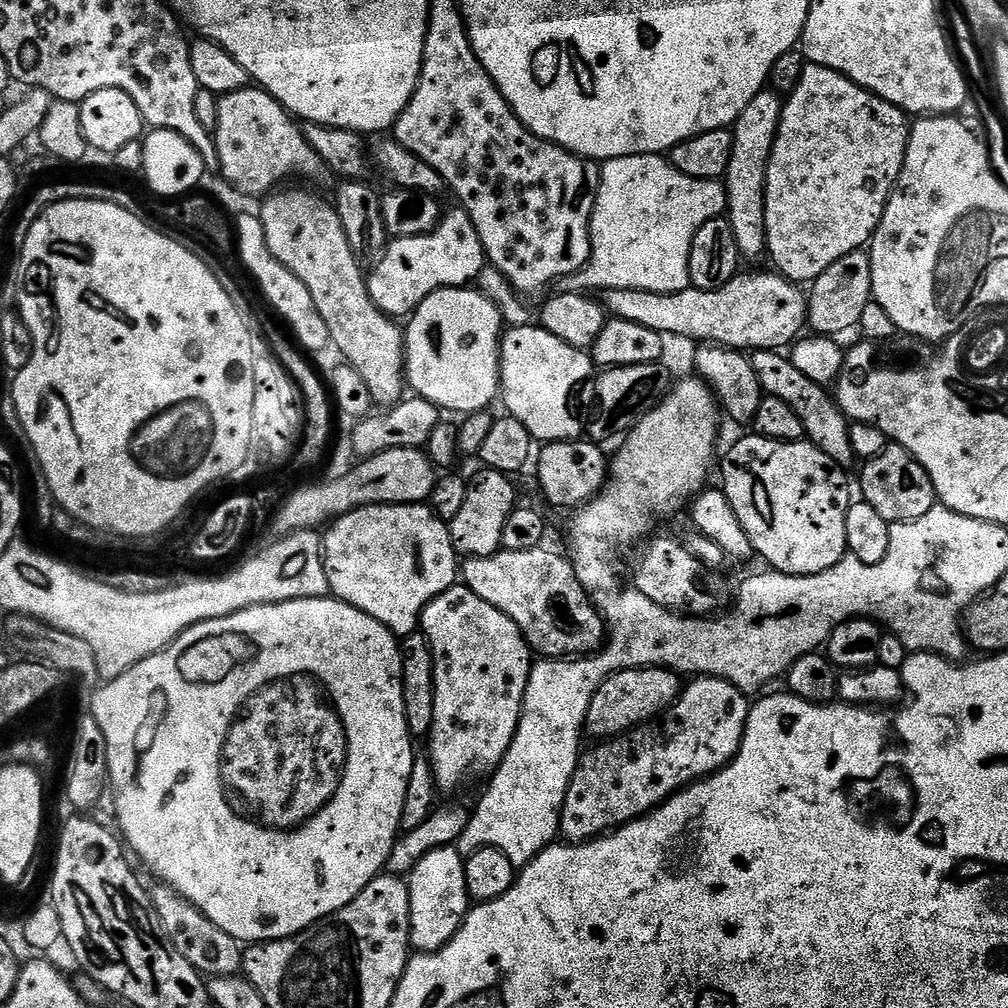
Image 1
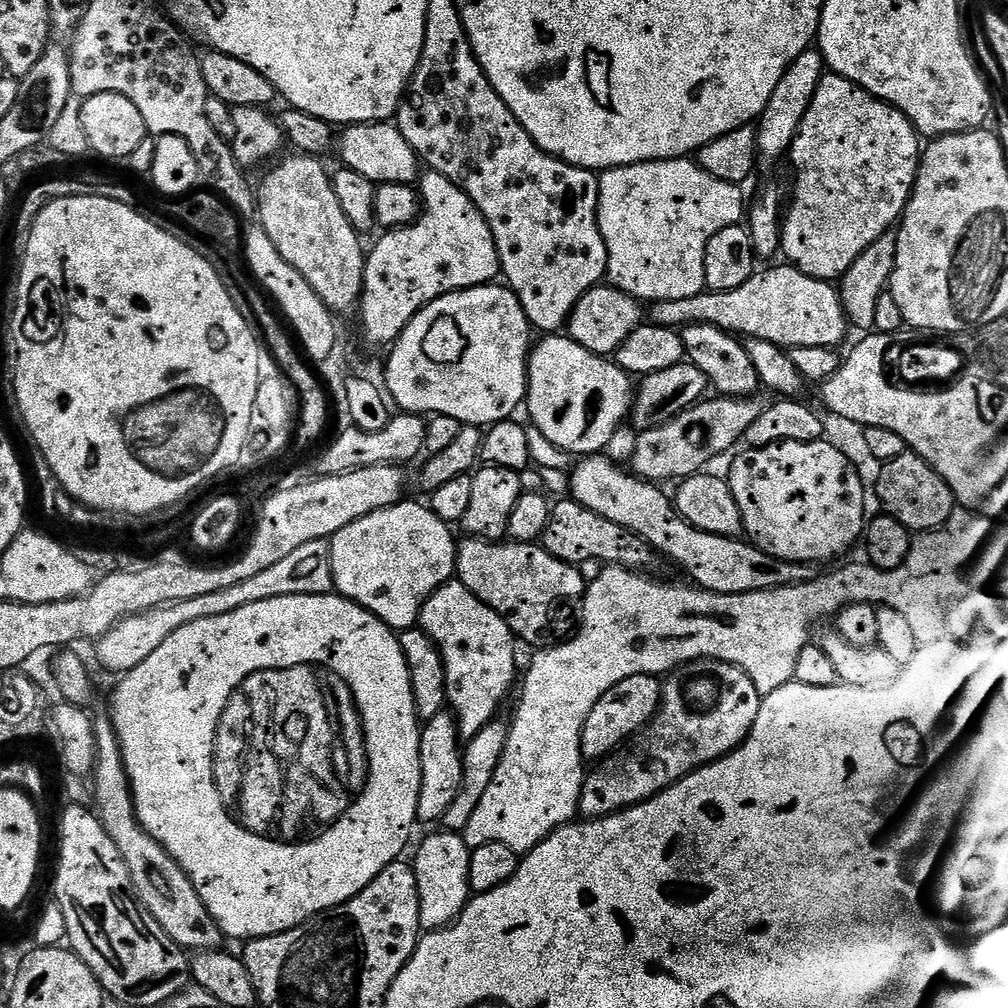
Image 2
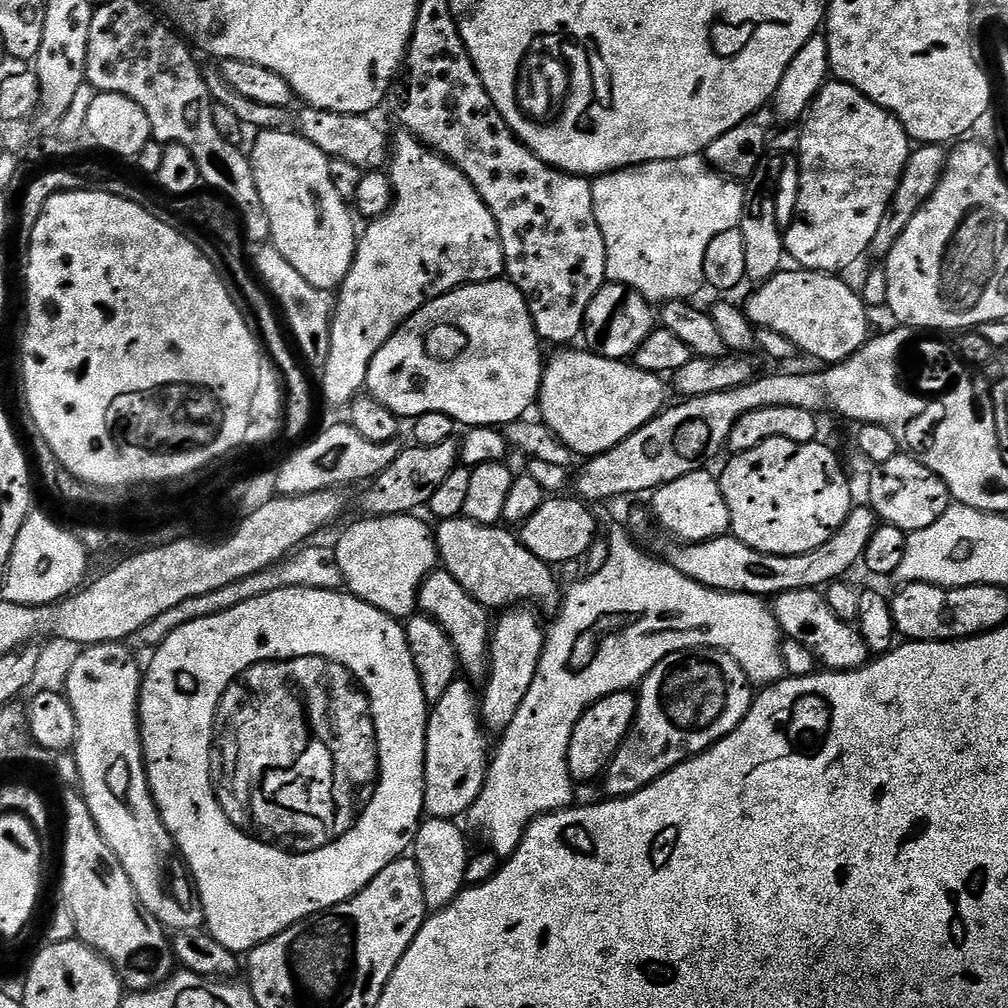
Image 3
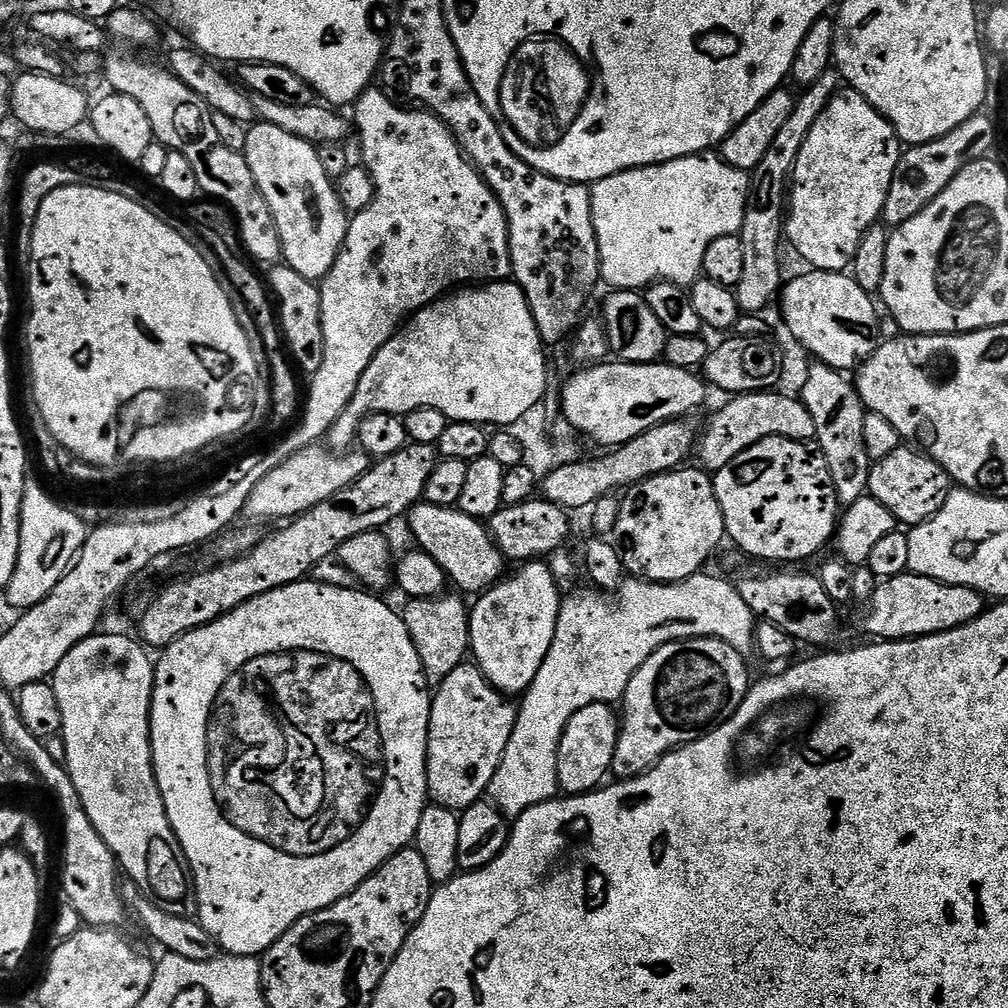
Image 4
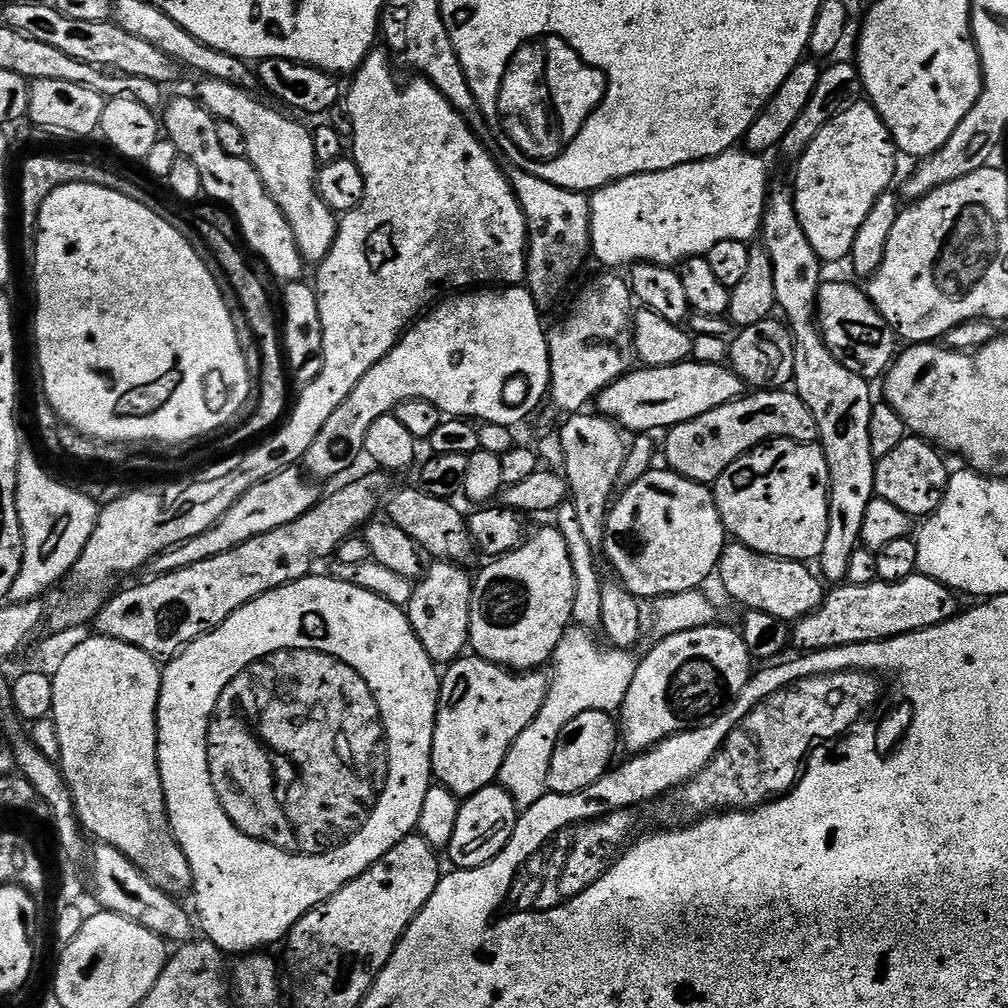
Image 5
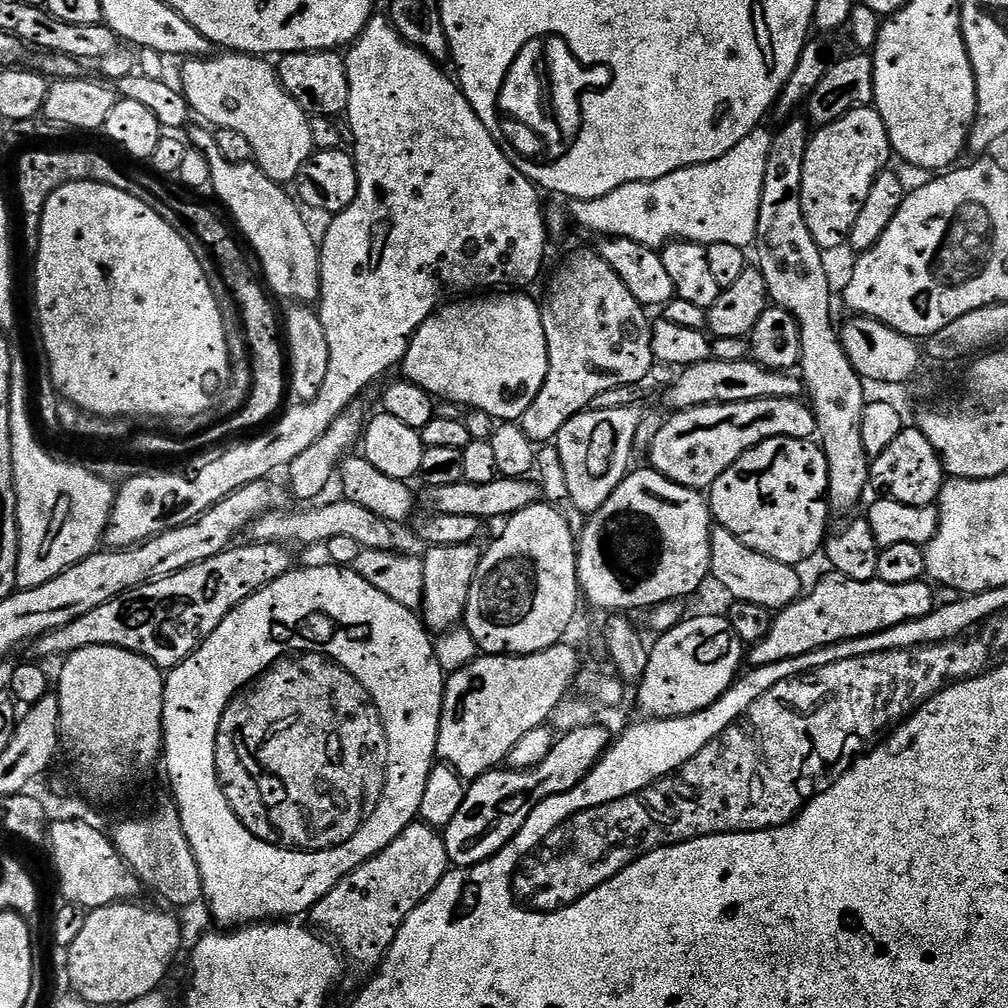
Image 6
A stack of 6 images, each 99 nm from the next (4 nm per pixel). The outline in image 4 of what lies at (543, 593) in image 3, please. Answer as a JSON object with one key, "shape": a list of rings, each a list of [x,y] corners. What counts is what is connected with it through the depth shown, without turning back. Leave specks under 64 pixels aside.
{"shape":[[[421,502],[410,509],[406,523],[413,538],[420,543],[417,544],[419,551],[430,554],[430,558],[442,566],[445,577],[461,588],[461,593],[487,592],[492,585],[499,584],[505,575],[506,559],[492,541],[487,527],[470,514],[460,511],[459,507],[443,508]]]}

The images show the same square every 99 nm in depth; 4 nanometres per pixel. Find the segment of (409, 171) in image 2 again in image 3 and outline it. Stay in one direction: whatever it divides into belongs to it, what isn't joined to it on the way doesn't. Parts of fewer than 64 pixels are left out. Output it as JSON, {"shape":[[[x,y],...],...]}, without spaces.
{"shape":[[[307,106],[301,109],[301,112],[294,116],[298,135],[306,142],[318,146],[318,150],[322,150],[322,154],[326,154],[329,160],[350,162],[350,166],[358,166],[362,170],[380,170],[385,167],[386,157],[390,152],[390,140],[387,135],[384,137],[383,130],[372,121],[371,115],[327,112]]]}

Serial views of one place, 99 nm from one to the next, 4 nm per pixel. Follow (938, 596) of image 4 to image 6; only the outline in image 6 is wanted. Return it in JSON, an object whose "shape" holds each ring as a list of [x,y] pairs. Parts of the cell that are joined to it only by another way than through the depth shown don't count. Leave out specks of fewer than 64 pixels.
{"shape":[[[828,574],[825,580],[818,581],[799,599],[775,613],[769,633],[751,645],[751,663],[761,668],[817,652],[819,648],[828,648],[831,644],[873,636],[882,630],[890,630],[899,624],[922,618],[930,614],[938,604],[931,587],[933,585],[924,580],[905,584],[882,582],[879,578],[858,582],[839,574]]]}

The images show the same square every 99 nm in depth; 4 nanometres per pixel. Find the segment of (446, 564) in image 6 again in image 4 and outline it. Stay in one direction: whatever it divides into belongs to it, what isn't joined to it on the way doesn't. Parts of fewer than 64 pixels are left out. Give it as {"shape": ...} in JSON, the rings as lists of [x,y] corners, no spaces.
{"shape":[[[448,595],[427,596],[421,600],[409,599],[408,605],[402,608],[404,625],[414,642],[414,650],[418,650],[422,670],[432,686],[446,682],[449,674],[458,670],[458,666],[465,663],[470,656],[469,605],[464,605],[459,600],[459,595]]]}

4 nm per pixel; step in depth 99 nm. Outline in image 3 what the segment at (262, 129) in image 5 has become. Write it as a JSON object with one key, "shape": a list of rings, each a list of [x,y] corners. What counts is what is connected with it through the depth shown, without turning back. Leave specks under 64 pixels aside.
{"shape":[[[264,130],[257,135],[260,137],[253,142],[252,152],[250,151],[254,182],[258,186],[266,218],[270,218],[271,247],[277,248],[282,258],[286,258],[286,262],[290,262],[290,266],[294,266],[294,270],[298,270],[298,274],[302,274],[302,278],[310,282],[310,286],[328,294],[331,293],[331,288],[332,291],[339,289],[346,274],[350,274],[350,266],[356,257],[358,227],[352,221],[353,213],[349,205],[342,198],[342,194],[334,190],[334,182],[330,182],[328,156],[322,154],[318,146],[303,140],[295,131],[288,131]]]}

